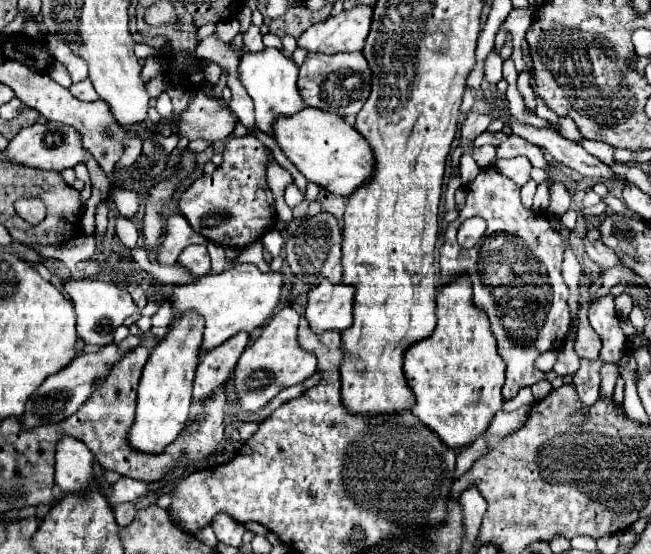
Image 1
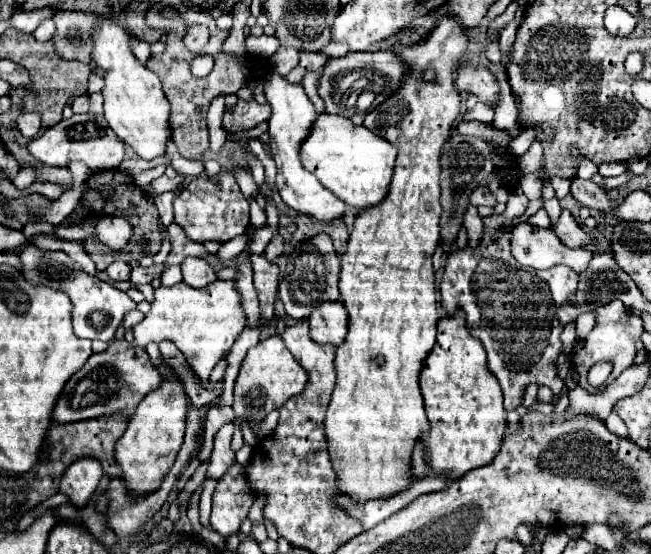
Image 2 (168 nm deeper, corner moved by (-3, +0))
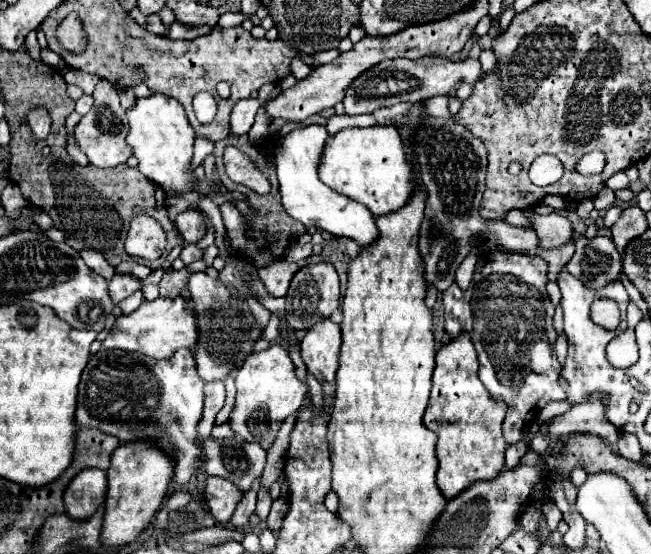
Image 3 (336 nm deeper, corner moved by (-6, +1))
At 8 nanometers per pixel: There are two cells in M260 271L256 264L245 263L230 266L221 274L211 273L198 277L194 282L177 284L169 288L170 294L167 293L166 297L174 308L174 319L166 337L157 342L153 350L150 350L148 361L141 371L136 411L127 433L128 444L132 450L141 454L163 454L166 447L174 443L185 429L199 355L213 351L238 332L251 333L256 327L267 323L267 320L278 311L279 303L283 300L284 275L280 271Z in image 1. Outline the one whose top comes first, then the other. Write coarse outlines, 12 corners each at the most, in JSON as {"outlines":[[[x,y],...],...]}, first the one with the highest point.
{"outlines":[[[230,266],[169,288],[174,319],[205,325],[201,353],[278,311],[284,275]],[[173,319],[127,433],[163,454],[185,429],[204,325]]]}

